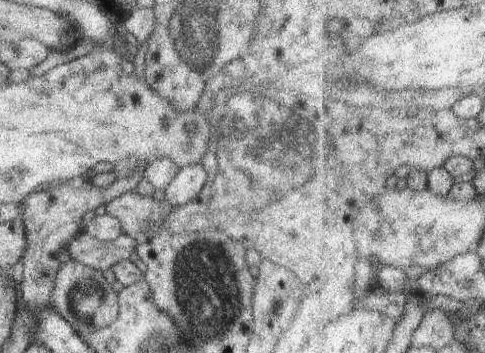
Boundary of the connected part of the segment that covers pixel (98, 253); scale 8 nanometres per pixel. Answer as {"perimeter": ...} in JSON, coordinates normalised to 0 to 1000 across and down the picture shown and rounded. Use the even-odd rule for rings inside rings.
{"perimeter":[[[167,654],[138,694],[130,725],[212,771],[243,742],[266,734],[278,711],[278,680],[268,660],[252,657],[233,686],[212,686]]]}

